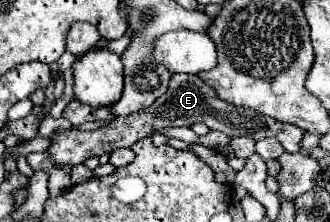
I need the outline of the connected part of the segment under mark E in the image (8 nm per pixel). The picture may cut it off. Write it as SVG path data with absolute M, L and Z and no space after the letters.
M172 74L168 92L164 96L160 96L152 106L148 106L146 110L142 110L138 114L130 114L126 118L114 118L112 124L98 128L94 132L82 132L76 128L58 130L56 138L50 142L46 152L56 166L62 166L62 164L76 166L76 164L82 164L84 160L88 160L90 156L100 156L100 154L112 152L116 148L130 148L136 140L150 136L158 128L190 126L194 122L204 122L210 130L220 130L226 136L252 136L254 140L274 136L280 140L280 144L284 146L286 152L292 152L292 154L302 152L302 148L300 148L300 141L304 133L302 129L278 122L268 116L262 116L254 110L240 108L240 106L236 108L224 100L218 100L214 90L210 86L206 86L204 82L200 82L200 78L196 78L194 74Z

